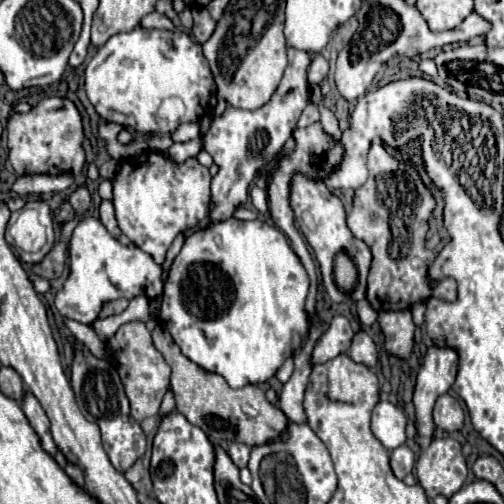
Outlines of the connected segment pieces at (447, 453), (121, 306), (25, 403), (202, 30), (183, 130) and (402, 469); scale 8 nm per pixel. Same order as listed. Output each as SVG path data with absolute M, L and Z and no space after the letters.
M434 438L416 462L416 478L428 498L438 494L450 498L464 486L466 474L466 458L454 438Z
M114 300L114 302L108 302L108 304L104 304L104 308L102 308L102 312L100 312L98 318L106 318L106 316L120 314L120 312L126 310L126 306L128 306L128 300Z
M24 392L24 398L22 398L22 410L26 414L26 418L30 420L32 428L38 432L40 440L42 440L42 448L50 454L56 452L56 444L52 440L52 434L50 434L50 424L48 424L48 416L46 412L42 410L40 402L36 400L36 396L32 392Z
M192 6L192 16L194 16L192 34L200 44L204 44L208 40L208 36L212 36L216 22L212 20L212 16L208 14L208 10L204 6Z
M188 122L188 124L182 124L174 134L172 134L172 140L174 142L190 142L198 136L198 122Z
M406 444L398 446L396 450L392 450L390 452L390 466L392 466L394 476L404 480L404 476L410 474L412 468L414 468L414 454L412 454L412 450Z

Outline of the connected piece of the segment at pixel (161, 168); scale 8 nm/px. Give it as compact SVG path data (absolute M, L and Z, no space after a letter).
M144 152L136 160L122 162L114 178L112 202L120 230L140 250L148 252L156 264L162 264L176 234L188 232L208 218L210 172L196 158L178 164L160 152Z

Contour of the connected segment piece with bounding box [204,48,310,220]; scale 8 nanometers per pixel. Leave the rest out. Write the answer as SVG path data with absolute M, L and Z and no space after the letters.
M288 48L288 68L272 94L272 98L256 110L238 110L226 108L224 114L216 116L212 128L206 134L204 150L220 166L218 174L212 178L212 200L214 208L210 210L210 220L232 218L234 210L248 198L248 186L264 164L270 164L276 154L282 150L284 142L292 136L292 130L310 102L308 98L308 80L306 70L310 66L308 52Z

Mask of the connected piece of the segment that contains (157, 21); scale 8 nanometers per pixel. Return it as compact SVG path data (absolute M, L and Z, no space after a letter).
M152 12L152 14L148 14L148 16L144 16L142 18L142 26L144 28L162 28L162 30L174 30L174 24L166 18L166 16L162 16L162 14L158 14L158 12Z

